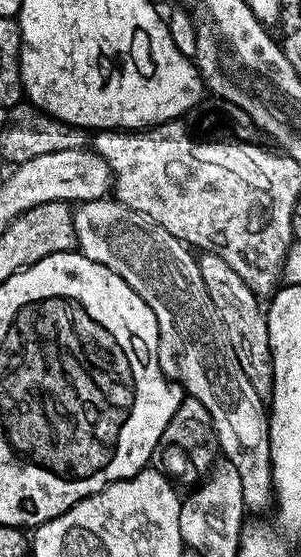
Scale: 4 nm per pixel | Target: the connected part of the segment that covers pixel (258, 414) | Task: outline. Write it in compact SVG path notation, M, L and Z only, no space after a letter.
M110 196L81 203L74 210L74 231L78 241L77 249L81 254L116 272L116 276L120 276L120 280L130 285L142 297L144 304L152 308L158 325L158 341L165 349L166 346L170 349L170 354L178 365L177 377L185 393L204 404L204 408L208 410L213 433L218 433L221 457L230 462L240 476L247 511L251 515L262 516L269 506L271 509L275 505L268 406L264 399L256 396L256 388L252 388L248 376L244 376L244 368L240 368L240 360L236 360L236 348L232 348L232 340L228 340L222 317L212 304L212 296L208 296L208 288L204 288L204 276L200 276L198 260L191 247L172 236L172 232L160 228L160 224L156 224L148 216L128 208Z

